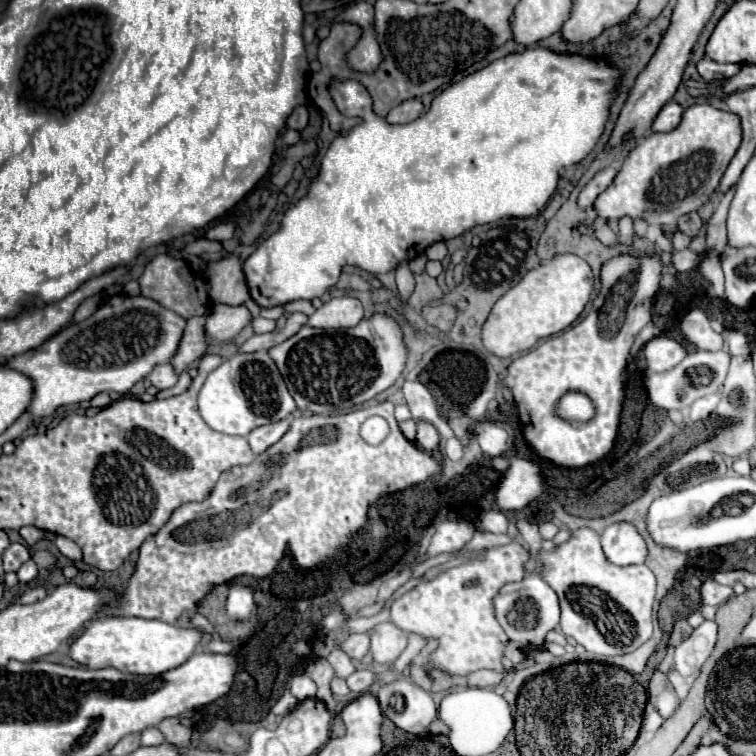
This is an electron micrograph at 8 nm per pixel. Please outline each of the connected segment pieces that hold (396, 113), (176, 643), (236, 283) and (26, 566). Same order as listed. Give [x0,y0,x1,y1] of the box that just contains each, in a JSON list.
[[386,98,424,124],[70,616,202,674],[206,254,250,306],[18,560,38,584]]

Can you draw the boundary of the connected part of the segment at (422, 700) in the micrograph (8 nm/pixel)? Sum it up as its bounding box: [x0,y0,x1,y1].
[376,678,438,734]

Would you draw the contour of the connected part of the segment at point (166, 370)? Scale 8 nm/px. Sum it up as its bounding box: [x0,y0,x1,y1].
[150,364,178,390]

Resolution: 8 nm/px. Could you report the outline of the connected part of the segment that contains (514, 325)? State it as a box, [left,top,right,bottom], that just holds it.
[482,254,596,358]

